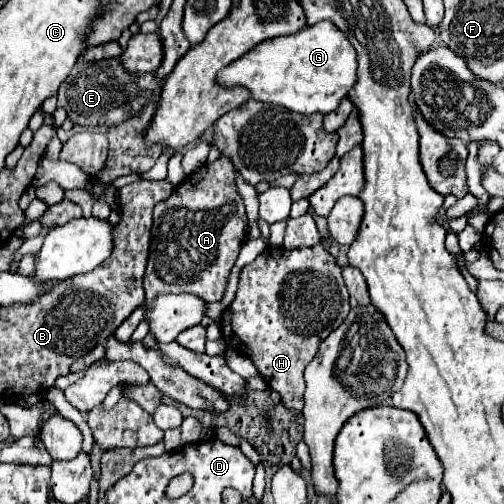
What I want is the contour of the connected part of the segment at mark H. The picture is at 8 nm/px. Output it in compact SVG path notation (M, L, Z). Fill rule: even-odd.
M323 245L307 249L281 249L263 251L253 263L245 265L239 279L239 289L235 299L221 315L221 337L231 349L239 349L245 357L253 361L269 389L281 395L285 407L301 411L303 409L303 369L315 357L319 343L337 329L349 313L349 293L341 277L337 261L325 251Z

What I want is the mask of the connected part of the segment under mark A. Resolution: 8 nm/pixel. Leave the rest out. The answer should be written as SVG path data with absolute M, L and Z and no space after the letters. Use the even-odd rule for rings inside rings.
M219 157L211 165L203 165L195 173L191 173L167 201L155 205L153 213L153 231L151 231L151 249L145 271L145 297L157 297L159 293L193 293L203 301L221 301L229 271L239 255L239 249L245 241L245 205L235 187L235 167L229 157Z

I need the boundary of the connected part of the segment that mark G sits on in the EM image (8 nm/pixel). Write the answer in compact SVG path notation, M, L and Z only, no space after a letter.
M321 21L299 33L263 41L263 45L257 45L251 53L245 53L219 71L215 81L225 89L245 87L249 89L251 99L261 103L281 105L303 115L327 115L339 107L339 101L347 97L349 89L355 85L357 57L355 49L351 49L351 43L339 29L333 29L329 21Z

